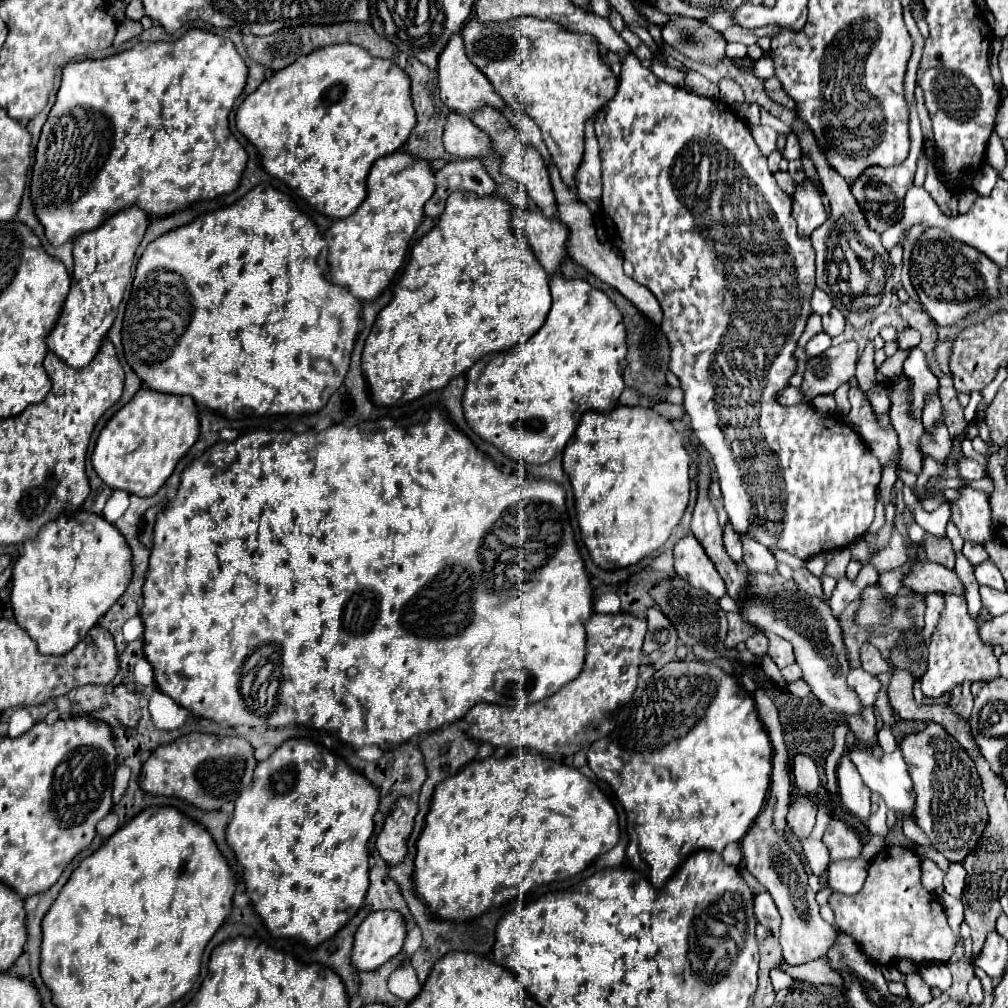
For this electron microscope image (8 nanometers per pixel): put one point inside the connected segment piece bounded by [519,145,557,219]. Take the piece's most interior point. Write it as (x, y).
(534, 176)

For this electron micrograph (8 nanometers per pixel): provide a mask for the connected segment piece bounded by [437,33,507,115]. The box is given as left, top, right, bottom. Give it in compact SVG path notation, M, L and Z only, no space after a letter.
M459 33L451 37L451 41L445 47L445 51L441 53L437 75L439 75L439 87L441 87L441 101L455 113L471 115L471 113L483 109L485 105L489 105L489 107L493 107L497 111L503 111L507 107L505 101L495 93L495 89L489 83L489 79L467 59L465 47L463 47L463 39L461 39Z

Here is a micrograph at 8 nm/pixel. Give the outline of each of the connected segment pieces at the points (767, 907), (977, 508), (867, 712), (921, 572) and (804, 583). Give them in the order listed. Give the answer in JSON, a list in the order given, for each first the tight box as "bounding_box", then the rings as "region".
[{"bounding_box":[755,893,781,933],"region":[[[759,893],[755,895],[755,917],[757,921],[767,927],[771,933],[779,931],[781,925],[781,917],[777,913],[777,907],[773,903],[773,899],[769,897],[769,893]]]},{"bounding_box":[949,485,995,543],"region":[[[971,485],[959,489],[959,497],[951,501],[949,507],[951,507],[951,521],[955,523],[965,541],[985,543],[993,535],[995,523],[991,519],[989,499],[985,491],[975,489]]]},{"bounding_box":[847,705,877,747],"region":[[[867,705],[861,709],[861,717],[847,717],[847,723],[851,731],[855,733],[855,739],[873,747],[873,741],[877,739],[875,733],[875,715],[873,715],[873,705]]]},{"bounding_box":[903,543,965,595],"region":[[[911,543],[911,559],[917,557],[917,569],[913,569],[913,573],[909,573],[907,581],[903,583],[903,587],[911,589],[913,593],[919,595],[927,595],[927,593],[965,593],[963,583],[959,581],[959,577],[955,575],[955,571],[945,569],[943,565],[931,563],[931,561],[923,561],[917,553],[917,543]]]},{"bounding_box":[793,567,823,597],"region":[[[807,567],[805,569],[795,569],[793,571],[793,579],[797,581],[799,589],[809,593],[811,597],[823,597],[823,591],[821,591],[821,579],[817,575],[813,575]]]}]

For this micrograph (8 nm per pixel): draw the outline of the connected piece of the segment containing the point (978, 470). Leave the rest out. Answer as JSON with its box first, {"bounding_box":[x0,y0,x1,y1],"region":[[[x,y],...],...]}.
{"bounding_box":[957,459,983,481],"region":[[[961,459],[957,463],[957,469],[959,469],[959,477],[965,479],[965,481],[977,481],[977,479],[983,479],[983,467],[971,459]]]}

